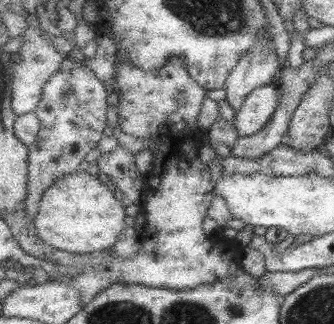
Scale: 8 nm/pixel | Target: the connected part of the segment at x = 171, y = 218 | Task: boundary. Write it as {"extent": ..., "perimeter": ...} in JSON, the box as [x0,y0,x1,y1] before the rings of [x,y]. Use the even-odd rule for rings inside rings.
{"extent":[49,58,240,307],"perimeter":[[[180,58],[168,60],[168,64],[157,71],[142,70],[130,60],[116,62],[114,76],[116,76],[115,92],[120,94],[119,129],[134,137],[141,137],[144,142],[143,149],[152,151],[152,166],[150,166],[152,170],[146,180],[148,191],[145,202],[141,206],[147,220],[140,233],[141,249],[137,255],[130,258],[118,256],[110,248],[102,252],[82,254],[79,256],[78,266],[60,265],[57,268],[59,275],[54,279],[50,277],[49,280],[65,282],[73,288],[80,289],[83,307],[116,283],[184,290],[215,284],[217,281],[235,280],[235,274],[239,272],[240,266],[238,266],[238,260],[234,260],[234,248],[230,248],[230,244],[218,244],[215,234],[206,232],[206,214],[215,197],[214,184],[210,178],[209,165],[201,162],[198,152],[205,143],[199,116],[203,102],[208,96],[208,89],[197,84]]]}

